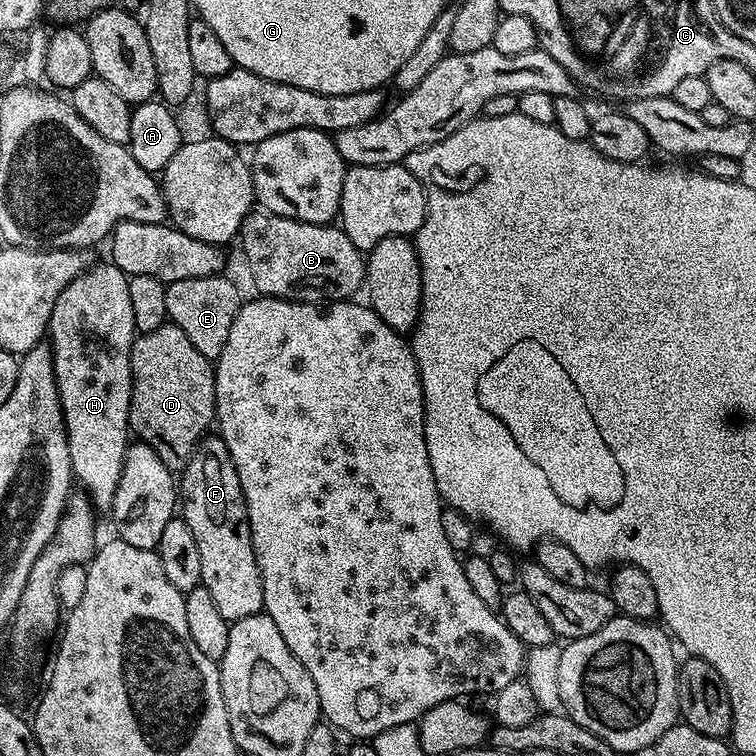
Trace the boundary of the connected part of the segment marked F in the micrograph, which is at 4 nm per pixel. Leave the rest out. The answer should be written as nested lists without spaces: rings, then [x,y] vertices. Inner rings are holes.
[[[209,434],[197,444],[196,452],[178,480],[178,504],[186,526],[190,526],[190,534],[194,534],[194,542],[198,542],[202,561],[201,585],[210,590],[222,618],[231,622],[261,615],[264,591],[252,545],[246,502],[230,450],[226,450],[226,442],[219,435]]]

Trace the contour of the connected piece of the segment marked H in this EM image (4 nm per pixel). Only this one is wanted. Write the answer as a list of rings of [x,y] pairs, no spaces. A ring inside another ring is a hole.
[[[93,263],[78,278],[74,278],[74,282],[70,282],[62,294],[58,294],[58,302],[54,302],[46,333],[52,349],[54,378],[64,415],[64,429],[68,435],[72,475],[75,483],[84,487],[81,488],[83,495],[91,500],[96,510],[111,509],[130,443],[128,419],[132,397],[132,343],[138,333],[134,310],[130,306],[128,277],[117,264]]]

